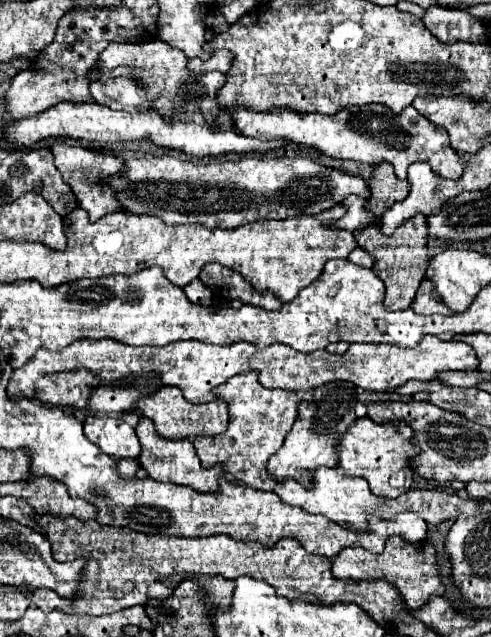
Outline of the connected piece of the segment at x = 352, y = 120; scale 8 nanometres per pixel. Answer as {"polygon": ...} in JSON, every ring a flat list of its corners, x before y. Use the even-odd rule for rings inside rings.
{"polygon":[[370,103,362,107,344,107,334,115,322,113,298,113,298,111,240,111,232,109,236,115,236,127,244,131,244,135,256,135,258,139,292,139,296,143,304,143,320,149,328,157,336,159,352,159,370,165,390,163,394,165,396,177,406,179,408,165,416,161,432,163,432,169,444,177,460,177,462,163,458,153,448,147,448,135,420,115,412,105,406,107,400,115,392,113,382,103]]}

